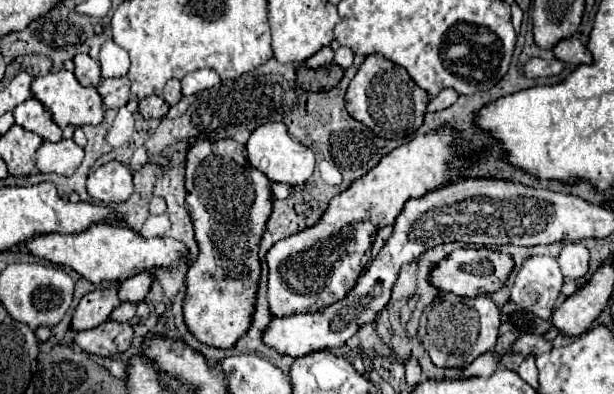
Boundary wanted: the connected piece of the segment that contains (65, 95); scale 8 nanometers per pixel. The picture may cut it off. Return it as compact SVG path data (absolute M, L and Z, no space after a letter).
M60 69L60 71L50 71L48 75L36 77L32 81L32 95L50 111L52 121L58 127L66 127L66 125L74 125L74 127L82 127L82 125L98 125L104 117L104 105L100 95L96 93L96 87L82 87L78 83L78 79L74 77L72 71Z

